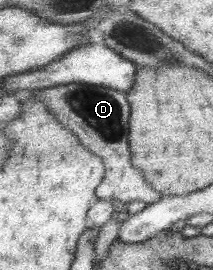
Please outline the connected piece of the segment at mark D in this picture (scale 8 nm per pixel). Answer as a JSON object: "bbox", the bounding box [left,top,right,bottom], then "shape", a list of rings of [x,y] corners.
{"bbox":[17,83,163,206],"shape":[[[86,83],[58,85],[52,88],[17,93],[21,97],[36,97],[44,101],[51,111],[106,165],[105,178],[97,188],[98,199],[121,202],[128,206],[135,200],[148,204],[158,202],[163,196],[148,182],[143,170],[133,164],[130,136],[130,112],[127,95],[119,90]]]}

